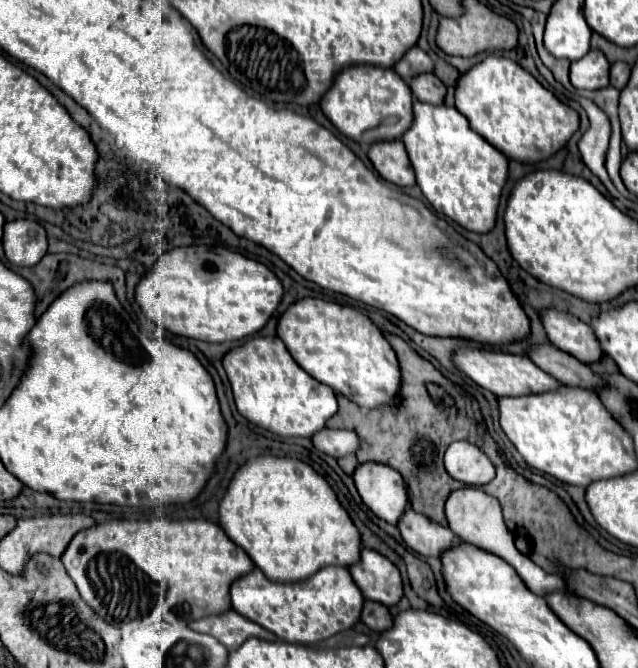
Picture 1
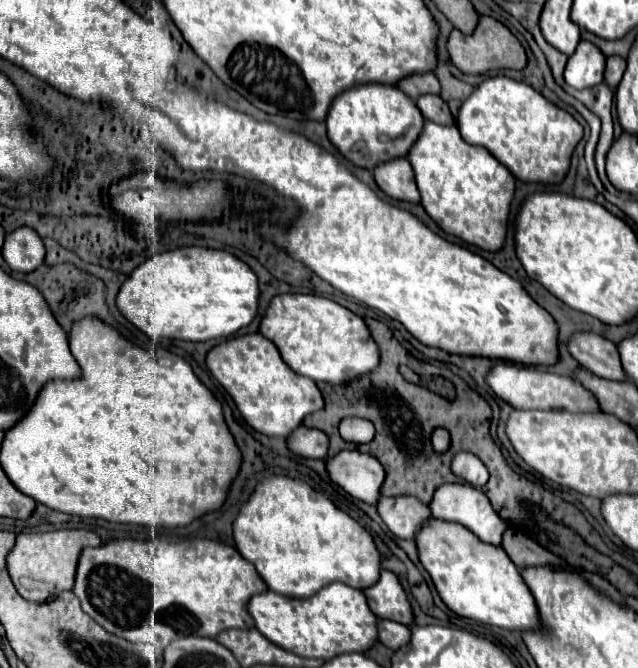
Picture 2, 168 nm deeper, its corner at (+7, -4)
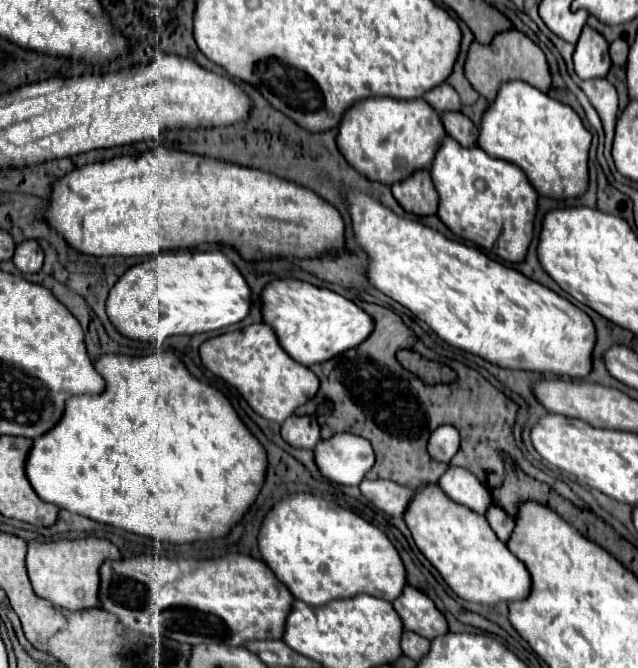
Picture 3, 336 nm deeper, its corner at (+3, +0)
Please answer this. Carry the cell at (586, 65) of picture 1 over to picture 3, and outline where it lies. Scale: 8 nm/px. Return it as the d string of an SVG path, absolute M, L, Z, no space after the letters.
M585 26L581 32L581 38L575 46L575 54L573 54L573 64L575 64L575 72L581 80L591 80L591 78L605 78L605 74L611 68L611 60L609 60L609 44L605 42L605 38Z

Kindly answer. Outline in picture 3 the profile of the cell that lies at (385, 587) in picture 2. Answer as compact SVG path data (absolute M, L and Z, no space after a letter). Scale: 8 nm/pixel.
M405 584L401 596L393 602L393 608L407 630L417 632L427 640L433 640L435 636L447 632L447 622L443 614L425 594L421 594L417 588L409 584Z

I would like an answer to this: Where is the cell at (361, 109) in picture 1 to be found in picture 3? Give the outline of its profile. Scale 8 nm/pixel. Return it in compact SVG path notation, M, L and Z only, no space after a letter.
M375 96L357 100L347 108L339 122L337 148L345 160L369 180L393 184L419 168L427 170L431 156L435 156L435 144L439 144L439 136L445 134L439 114L423 98L397 100Z

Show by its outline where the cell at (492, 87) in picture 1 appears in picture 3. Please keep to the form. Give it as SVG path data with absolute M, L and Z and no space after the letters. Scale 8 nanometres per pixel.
M505 82L499 86L495 100L489 102L481 118L477 144L493 158L503 158L517 164L527 174L531 186L543 196L565 200L583 194L587 188L587 152L591 144L591 134L573 108L549 98L545 92L529 86L527 82Z

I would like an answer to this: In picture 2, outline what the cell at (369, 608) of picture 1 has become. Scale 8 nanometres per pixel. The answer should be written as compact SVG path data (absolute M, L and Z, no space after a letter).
M381 620L379 622L379 640L387 648L399 650L399 648L403 648L403 644L407 644L409 638L411 638L411 630L407 626L391 622L391 620Z

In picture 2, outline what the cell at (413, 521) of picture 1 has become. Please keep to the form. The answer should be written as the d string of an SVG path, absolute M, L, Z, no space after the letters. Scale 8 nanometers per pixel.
M379 496L377 512L395 536L409 540L413 540L419 526L427 518L431 518L429 506L419 502L419 498L415 496L395 496L395 498Z

